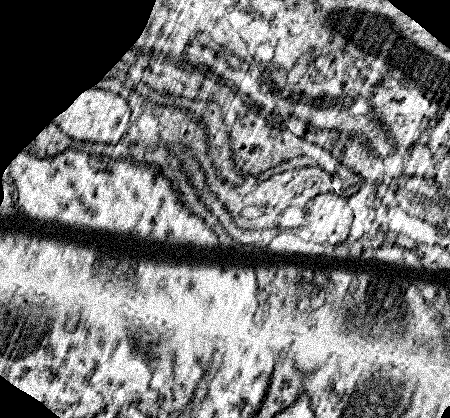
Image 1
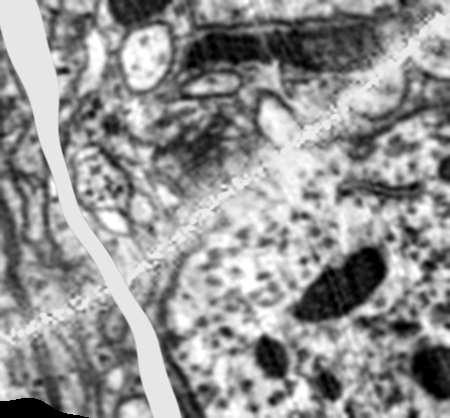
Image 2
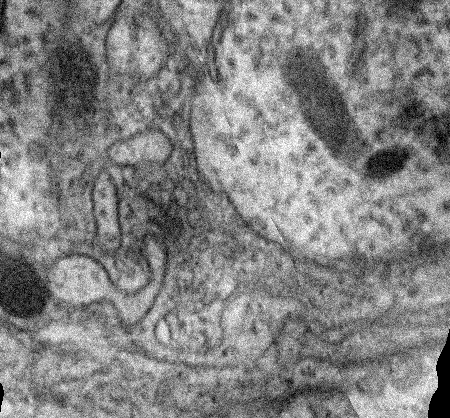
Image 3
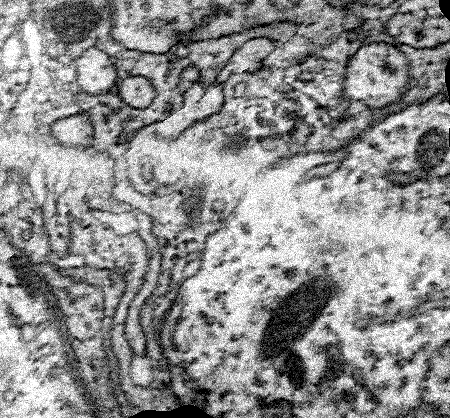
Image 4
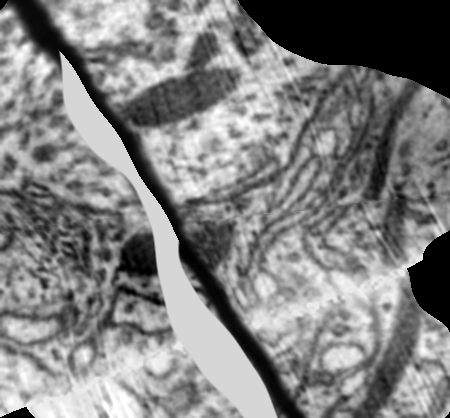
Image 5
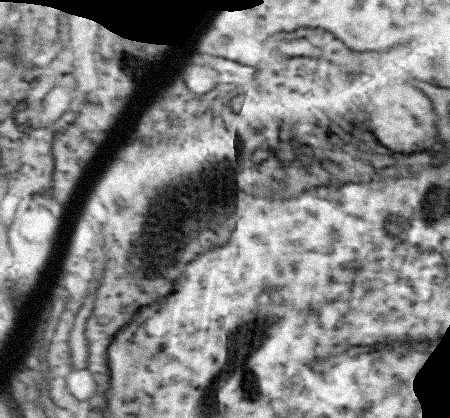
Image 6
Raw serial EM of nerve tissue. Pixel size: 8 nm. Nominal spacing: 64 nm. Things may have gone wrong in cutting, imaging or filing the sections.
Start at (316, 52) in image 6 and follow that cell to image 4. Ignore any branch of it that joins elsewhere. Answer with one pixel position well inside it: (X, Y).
(256, 51)

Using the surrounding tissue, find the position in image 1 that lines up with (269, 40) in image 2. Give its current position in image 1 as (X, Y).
(384, 402)

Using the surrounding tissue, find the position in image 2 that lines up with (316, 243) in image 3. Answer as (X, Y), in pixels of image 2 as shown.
(179, 301)

